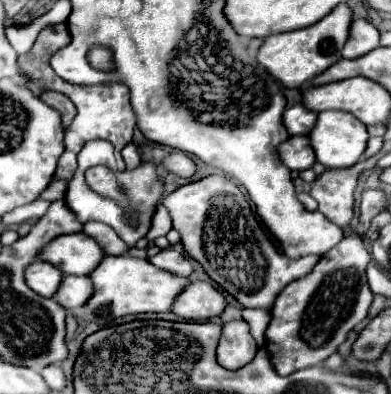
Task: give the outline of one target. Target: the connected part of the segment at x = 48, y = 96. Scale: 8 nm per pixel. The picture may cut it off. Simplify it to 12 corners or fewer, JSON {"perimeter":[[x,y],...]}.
{"perimeter":[[43,91],[43,103],[61,113],[65,127],[75,117],[75,107],[63,93]]}

